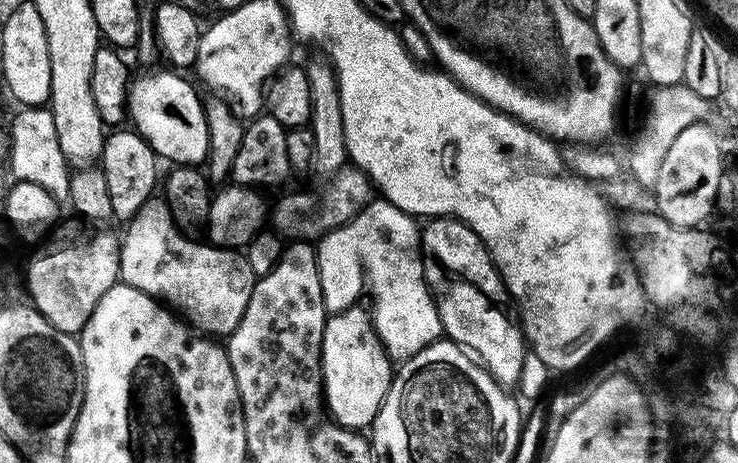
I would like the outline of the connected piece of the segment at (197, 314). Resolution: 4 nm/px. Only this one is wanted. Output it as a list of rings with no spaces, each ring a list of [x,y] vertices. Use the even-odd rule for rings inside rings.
[[[153,194],[125,228],[120,240],[119,279],[171,306],[193,329],[212,338],[231,336],[246,314],[254,283],[247,255],[187,240],[160,194]]]

